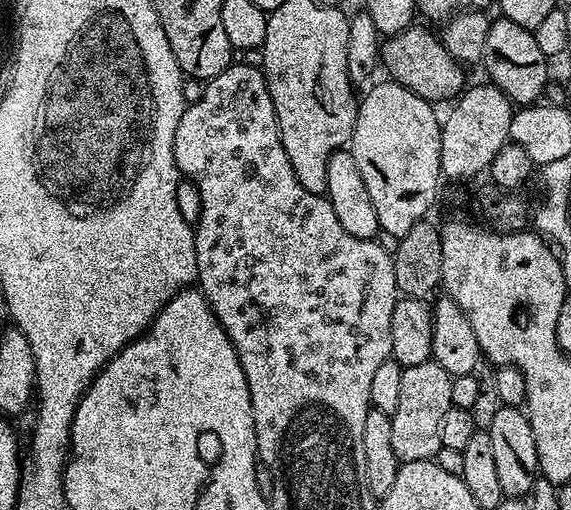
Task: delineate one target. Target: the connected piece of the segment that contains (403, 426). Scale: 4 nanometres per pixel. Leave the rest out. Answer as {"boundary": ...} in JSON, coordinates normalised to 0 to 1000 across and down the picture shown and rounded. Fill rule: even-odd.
{"boundary":[[[750,704],[736,718],[704,724],[701,741],[701,796],[683,818],[687,827],[687,882],[694,882],[699,906],[757,902],[774,880],[771,867],[771,825],[792,796],[792,739]]]}

